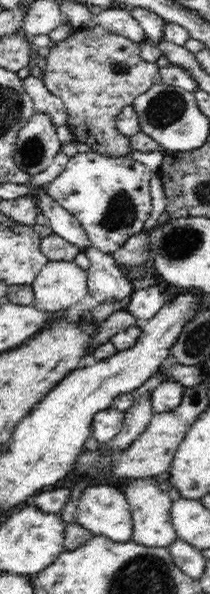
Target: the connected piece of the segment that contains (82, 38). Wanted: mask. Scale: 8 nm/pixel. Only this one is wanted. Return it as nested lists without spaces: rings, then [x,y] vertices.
[[[102,27],[81,29],[73,32],[65,41],[59,42],[46,57],[43,78],[46,89],[63,101],[67,110],[67,126],[75,143],[83,142],[91,146],[91,151],[107,156],[131,157],[133,147],[130,138],[117,131],[116,121],[121,109],[132,104],[133,100],[143,92],[147,92],[153,84],[161,83],[160,67],[162,63],[146,62],[140,56],[137,42],[119,34],[109,32]]]

